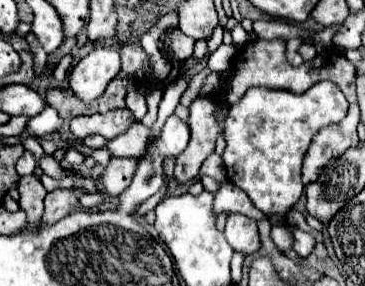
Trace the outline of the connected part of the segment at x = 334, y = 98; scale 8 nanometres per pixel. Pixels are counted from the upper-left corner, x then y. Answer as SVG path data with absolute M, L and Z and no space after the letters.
M318 81L306 93L296 95L282 89L264 89L264 87L250 87L240 101L236 101L226 117L226 149L224 149L224 163L226 163L226 177L234 185L238 185L254 203L256 209L262 213L280 213L286 215L290 207L300 199L304 193L302 187L302 161L308 151L312 137L326 125L338 123L348 113L348 101L332 81Z

